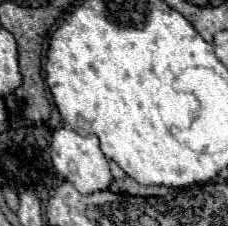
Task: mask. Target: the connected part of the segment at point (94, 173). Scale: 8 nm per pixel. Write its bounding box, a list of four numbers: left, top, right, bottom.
[50,127,112,193]

